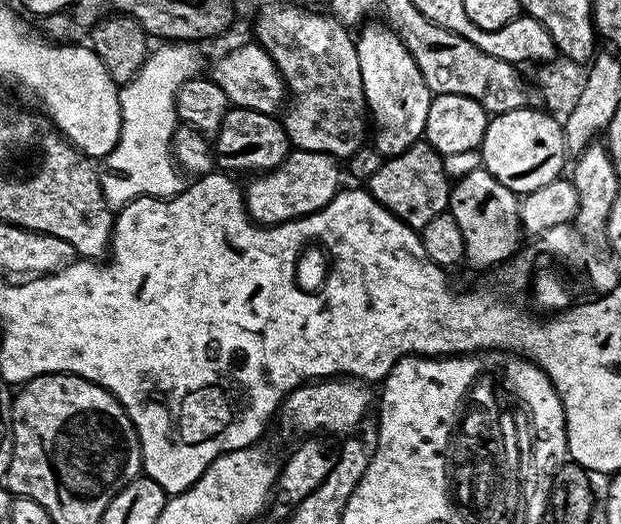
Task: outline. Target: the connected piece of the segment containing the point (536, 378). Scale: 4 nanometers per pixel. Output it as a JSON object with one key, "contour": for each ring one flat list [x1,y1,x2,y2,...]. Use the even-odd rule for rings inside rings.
{"contour":[[512,357,504,367,504,383,516,394,520,407,526,412,534,432,535,466,547,473,555,472,569,458,566,417,560,395,554,389,550,377,539,365,523,357]]}

